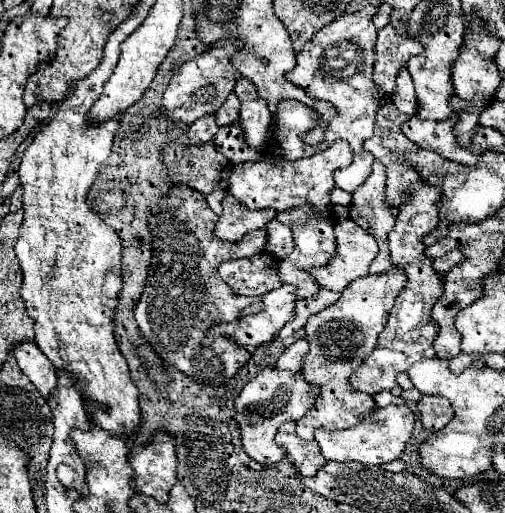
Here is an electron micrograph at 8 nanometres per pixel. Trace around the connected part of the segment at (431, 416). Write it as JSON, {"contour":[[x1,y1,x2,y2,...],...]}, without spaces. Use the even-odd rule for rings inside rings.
{"contour":[[422,396,418,402,418,414,424,430,438,432,452,420,452,406,444,396]]}

